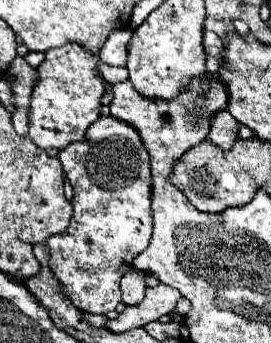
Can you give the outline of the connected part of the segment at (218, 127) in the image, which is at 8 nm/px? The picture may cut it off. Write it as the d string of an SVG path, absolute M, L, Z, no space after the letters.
M227 110L217 112L211 122L209 140L221 150L231 150L233 144L237 142L237 134L239 134L239 122Z

